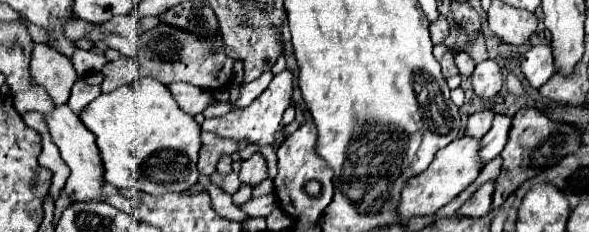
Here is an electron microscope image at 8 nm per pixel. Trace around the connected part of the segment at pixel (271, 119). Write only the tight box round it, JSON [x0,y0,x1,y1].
[201,70,293,146]

